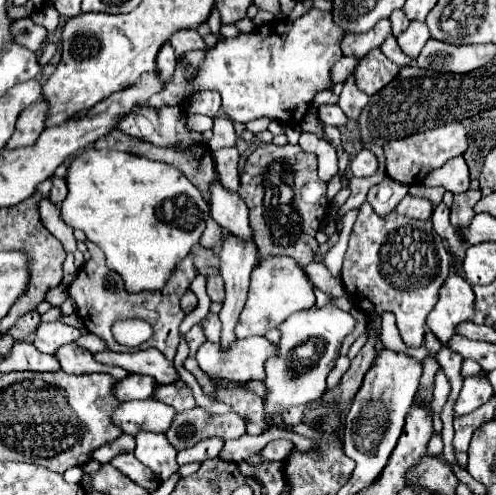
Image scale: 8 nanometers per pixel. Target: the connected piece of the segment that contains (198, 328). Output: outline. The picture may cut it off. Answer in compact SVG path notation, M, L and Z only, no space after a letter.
M194 324L194 326L190 328L190 332L186 334L186 340L188 340L188 344L190 344L190 356L194 356L196 350L206 342L206 336L202 334L202 324Z

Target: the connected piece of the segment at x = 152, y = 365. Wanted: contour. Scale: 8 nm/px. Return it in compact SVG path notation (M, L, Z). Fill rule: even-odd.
M148 348L148 350L138 350L132 354L120 354L112 350L102 350L94 354L94 358L102 364L112 364L120 366L130 374L146 374L152 376L158 384L170 384L178 380L178 372L170 360L164 358L162 352Z

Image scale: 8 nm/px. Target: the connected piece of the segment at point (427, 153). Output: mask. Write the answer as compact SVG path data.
M448 122L428 130L426 134L412 134L408 138L402 140L394 140L388 142L384 146L384 154L386 154L386 172L392 180L412 186L412 184L422 184L422 180L426 178L426 174L434 168L440 168L446 160L464 154L468 148L467 134L464 126L459 122Z

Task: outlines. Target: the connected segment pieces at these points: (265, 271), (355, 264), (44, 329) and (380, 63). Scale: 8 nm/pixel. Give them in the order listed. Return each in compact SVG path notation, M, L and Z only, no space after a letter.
M260 258L260 264L252 272L248 300L238 318L234 334L238 340L248 336L264 336L268 330L278 328L290 314L310 308L314 302L314 286L292 258Z
M368 202L358 208L340 276L346 296L372 324L376 324L378 336L380 314L392 312L404 344L410 348L422 346L426 316L438 302L438 290L444 284L448 270L450 254L430 220L412 220L396 212L380 218Z
M42 322L34 334L34 346L44 354L54 354L60 346L74 342L80 334L84 334L84 330L78 330L62 322Z
M380 48L370 50L370 54L366 54L366 58L360 60L360 64L356 66L354 72L354 80L356 86L366 92L368 96L376 94L378 90L382 90L388 82L392 82L392 78L398 74L398 66L394 66L394 62L390 62Z

